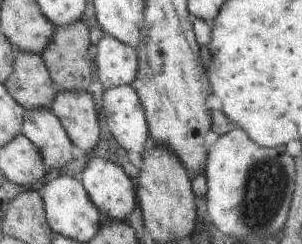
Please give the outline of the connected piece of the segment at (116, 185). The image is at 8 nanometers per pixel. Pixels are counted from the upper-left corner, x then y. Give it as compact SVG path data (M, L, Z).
M104 158L87 160L78 176L90 200L100 212L100 221L125 221L137 203L136 186L114 162Z

